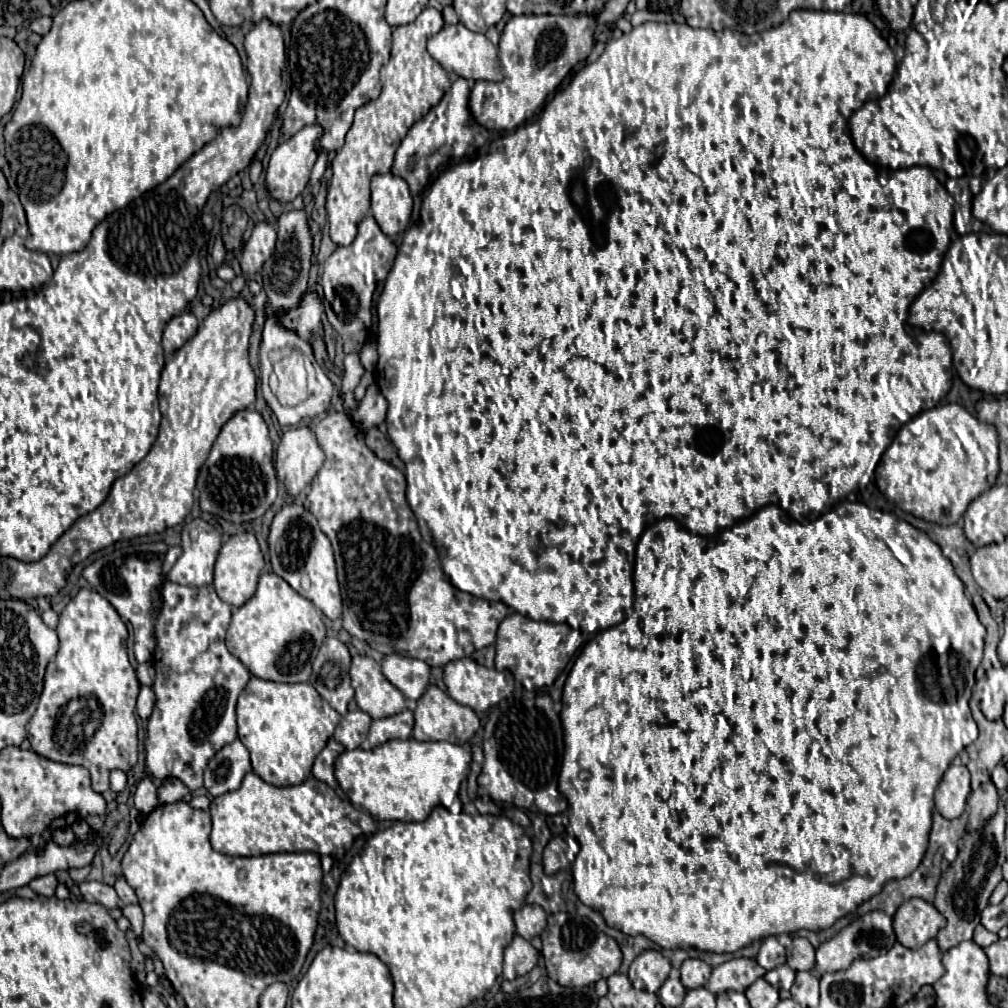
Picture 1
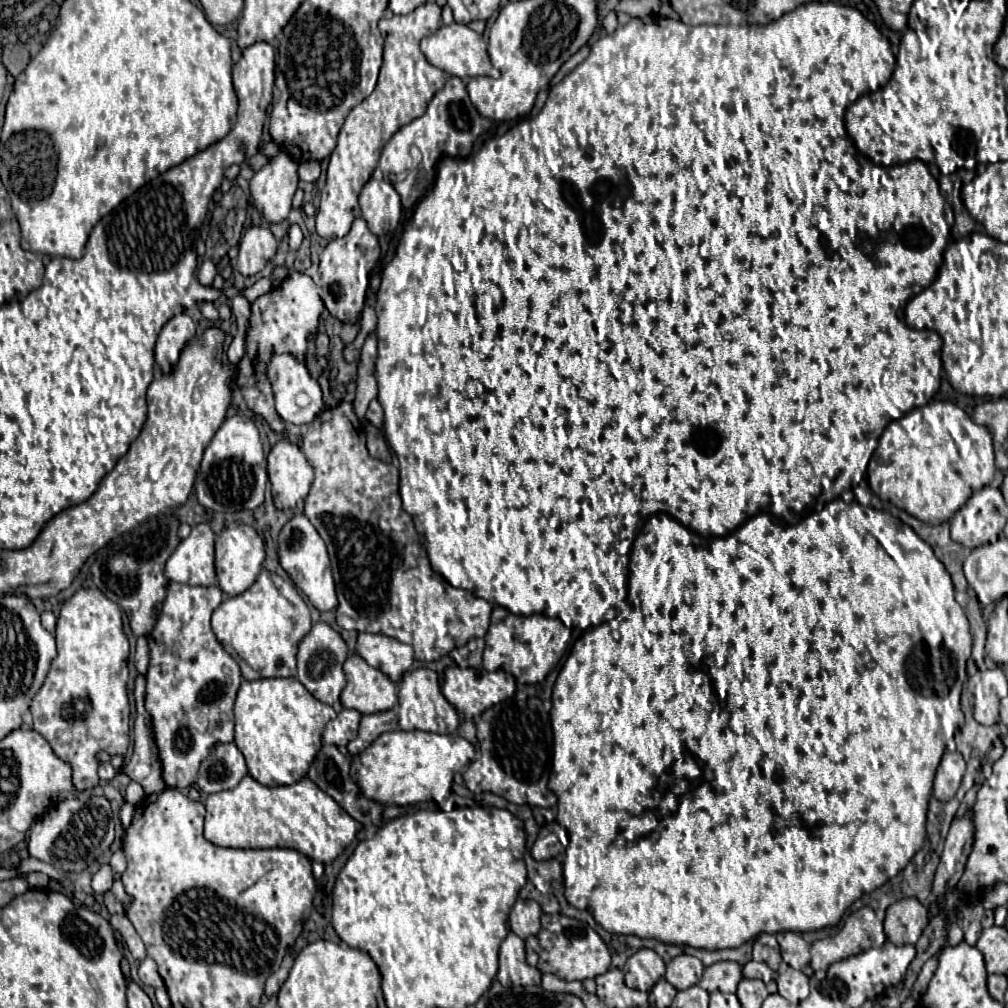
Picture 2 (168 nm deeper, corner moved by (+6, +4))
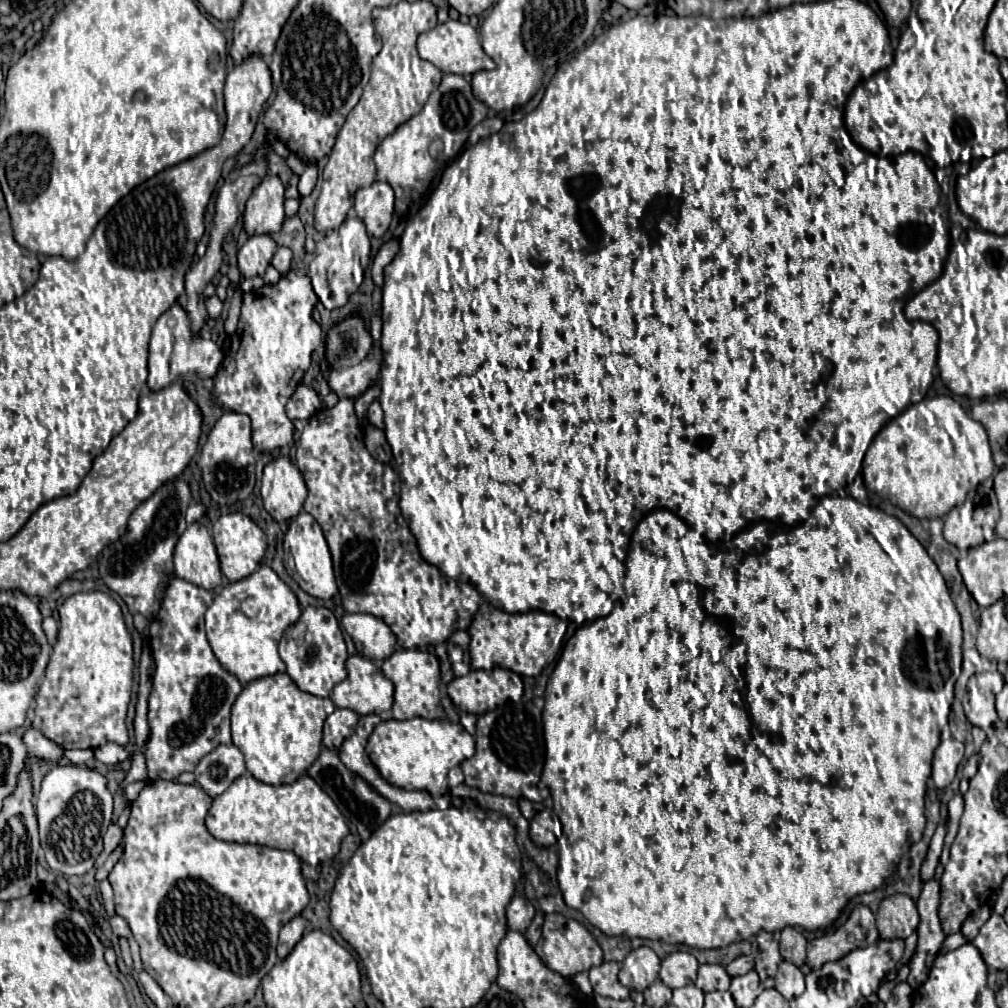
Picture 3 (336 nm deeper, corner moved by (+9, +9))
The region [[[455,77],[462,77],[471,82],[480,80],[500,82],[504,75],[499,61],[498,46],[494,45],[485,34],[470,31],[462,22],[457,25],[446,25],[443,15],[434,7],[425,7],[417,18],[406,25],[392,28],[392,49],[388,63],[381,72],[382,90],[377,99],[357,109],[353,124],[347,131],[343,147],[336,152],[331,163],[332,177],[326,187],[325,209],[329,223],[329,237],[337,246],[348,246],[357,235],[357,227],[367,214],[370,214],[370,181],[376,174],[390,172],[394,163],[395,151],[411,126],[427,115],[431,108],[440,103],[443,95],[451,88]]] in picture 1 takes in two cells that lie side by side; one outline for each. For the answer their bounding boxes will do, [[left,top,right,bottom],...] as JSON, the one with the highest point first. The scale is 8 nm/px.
[[325,6,454,246],[426,22,504,82]]

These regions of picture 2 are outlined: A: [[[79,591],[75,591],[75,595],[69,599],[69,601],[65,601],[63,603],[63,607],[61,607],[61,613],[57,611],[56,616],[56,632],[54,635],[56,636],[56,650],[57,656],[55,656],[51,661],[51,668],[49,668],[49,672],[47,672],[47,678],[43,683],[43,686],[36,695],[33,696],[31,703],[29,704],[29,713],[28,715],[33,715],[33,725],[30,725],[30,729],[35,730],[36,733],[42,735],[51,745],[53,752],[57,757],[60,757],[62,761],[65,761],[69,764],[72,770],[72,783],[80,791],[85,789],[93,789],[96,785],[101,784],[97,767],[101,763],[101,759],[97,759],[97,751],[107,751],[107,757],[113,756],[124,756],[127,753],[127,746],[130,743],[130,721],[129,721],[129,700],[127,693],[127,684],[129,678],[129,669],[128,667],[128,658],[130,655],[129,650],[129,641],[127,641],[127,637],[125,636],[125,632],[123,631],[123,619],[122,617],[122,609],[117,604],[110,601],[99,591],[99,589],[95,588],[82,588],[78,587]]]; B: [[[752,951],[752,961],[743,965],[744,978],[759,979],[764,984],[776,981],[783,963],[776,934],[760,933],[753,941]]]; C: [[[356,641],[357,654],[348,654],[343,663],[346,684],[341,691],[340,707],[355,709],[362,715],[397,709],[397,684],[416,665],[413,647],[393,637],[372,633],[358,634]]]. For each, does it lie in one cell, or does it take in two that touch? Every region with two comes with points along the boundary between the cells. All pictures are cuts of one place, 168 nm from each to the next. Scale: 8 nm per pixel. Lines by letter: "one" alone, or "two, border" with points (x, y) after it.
A: one
B: two, border (752, 961), (766, 962), (777, 970)
C: two, border (357, 654), (368, 664), (381, 670), (396, 684)

